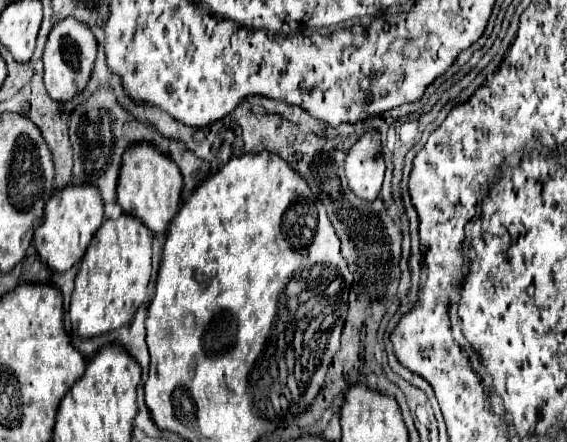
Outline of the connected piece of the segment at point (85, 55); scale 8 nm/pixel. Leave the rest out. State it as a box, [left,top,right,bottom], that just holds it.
[43,19,99,103]

